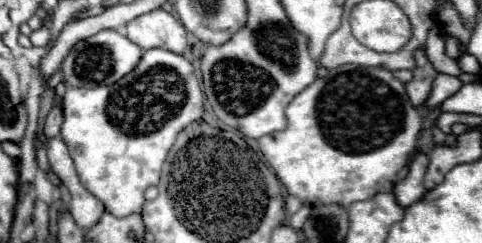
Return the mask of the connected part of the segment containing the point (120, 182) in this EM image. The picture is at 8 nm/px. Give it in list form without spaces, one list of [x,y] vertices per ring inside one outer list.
[[[153,48],[147,50],[137,66],[137,70],[129,72],[125,78],[111,86],[97,88],[69,88],[63,96],[63,138],[69,146],[69,154],[75,162],[81,184],[97,196],[105,210],[113,216],[129,216],[133,212],[141,212],[145,204],[145,190],[149,186],[157,186],[161,178],[163,162],[177,138],[177,134],[203,118],[203,102],[205,94],[201,88],[201,80],[195,76],[193,64],[175,52]]]

